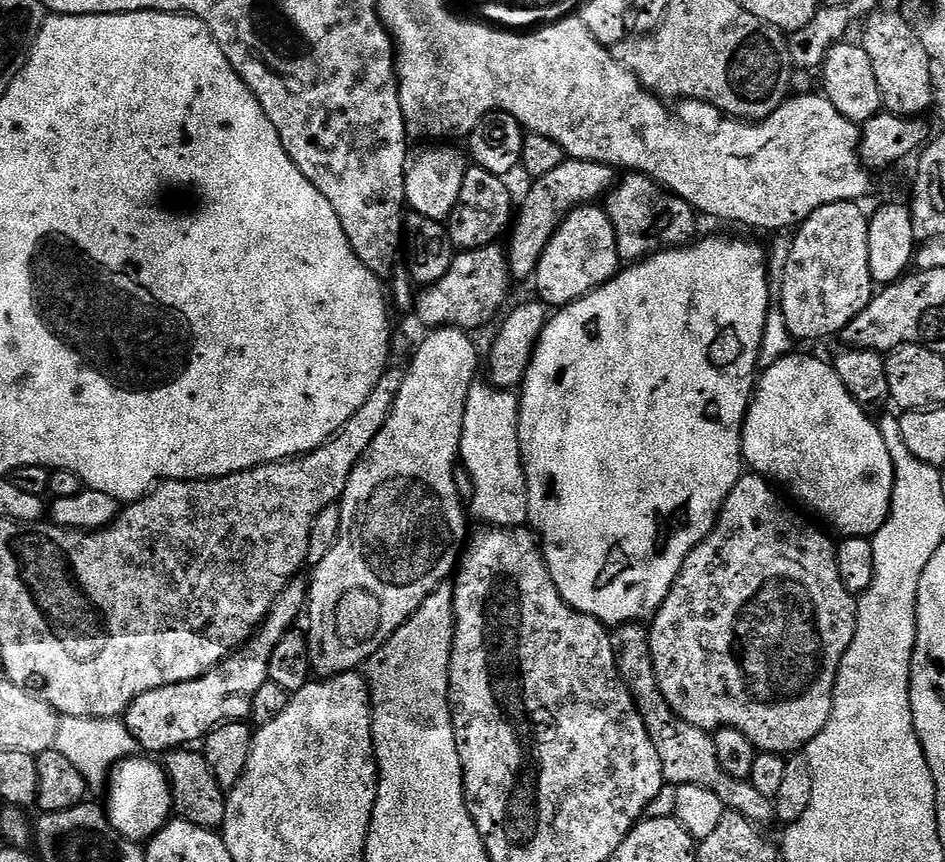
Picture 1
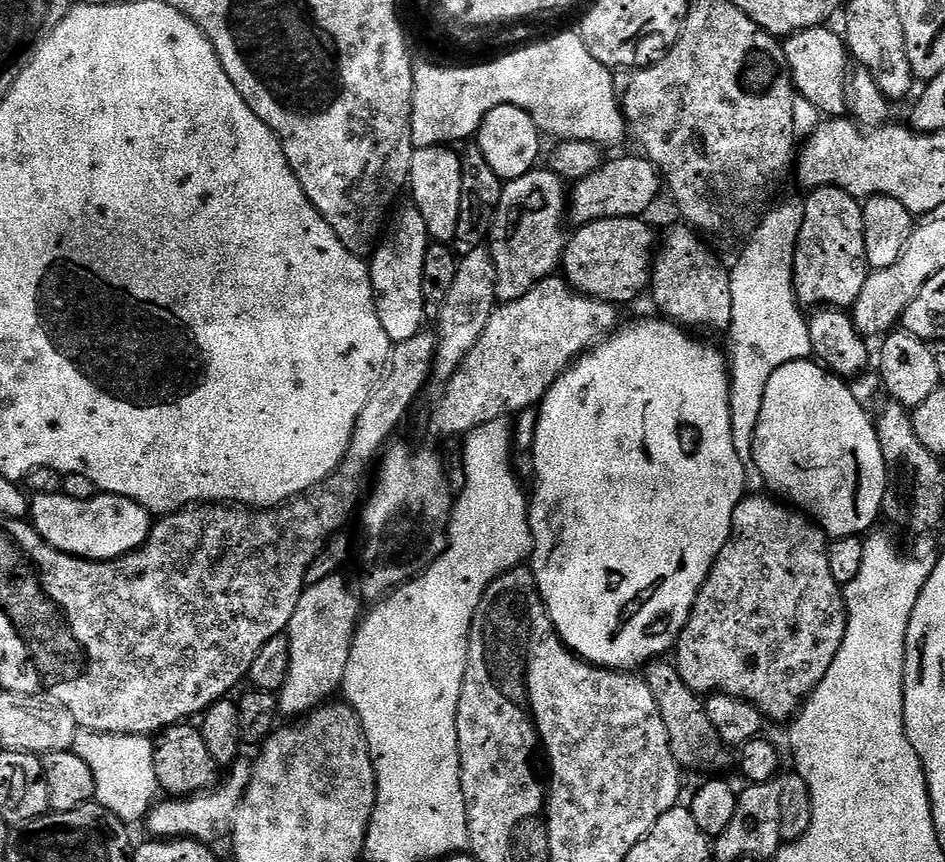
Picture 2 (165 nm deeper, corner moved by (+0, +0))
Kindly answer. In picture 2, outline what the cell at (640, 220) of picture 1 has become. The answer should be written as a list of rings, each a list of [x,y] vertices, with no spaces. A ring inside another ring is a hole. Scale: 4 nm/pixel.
[[[676,222],[662,236],[662,247],[652,262],[650,297],[660,307],[661,317],[683,329],[705,328],[708,332],[724,334],[732,327],[732,277],[726,264],[724,268],[723,262],[700,240],[703,240],[701,233],[683,222]]]

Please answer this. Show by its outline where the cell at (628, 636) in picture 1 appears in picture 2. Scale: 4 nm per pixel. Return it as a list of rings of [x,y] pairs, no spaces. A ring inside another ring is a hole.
[[[664,658],[654,660],[643,669],[642,675],[650,686],[650,694],[654,694],[654,702],[658,702],[662,722],[666,722],[666,734],[670,734],[670,750],[681,769],[693,768],[696,772],[708,772],[704,774],[720,774],[723,768],[731,764],[733,767],[733,753],[718,738],[718,730],[714,730],[710,714],[706,714],[704,709],[704,700],[694,690],[690,690],[686,682],[682,682],[675,663]]]

